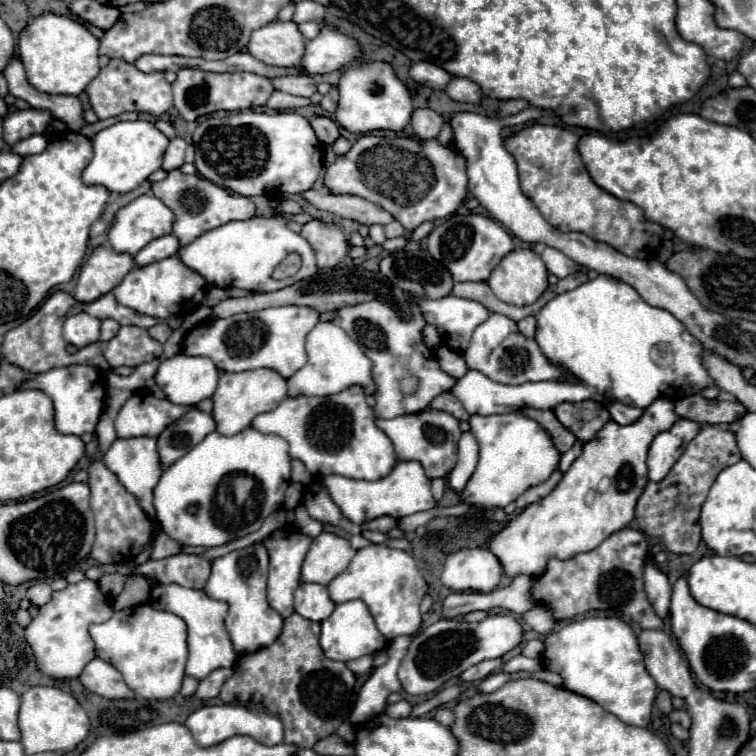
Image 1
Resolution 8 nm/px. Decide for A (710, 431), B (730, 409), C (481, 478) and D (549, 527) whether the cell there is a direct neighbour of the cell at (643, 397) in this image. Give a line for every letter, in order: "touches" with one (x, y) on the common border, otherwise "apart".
A: apart
B: touches (686, 396)
C: touches (495, 414)
D: touches (659, 398)

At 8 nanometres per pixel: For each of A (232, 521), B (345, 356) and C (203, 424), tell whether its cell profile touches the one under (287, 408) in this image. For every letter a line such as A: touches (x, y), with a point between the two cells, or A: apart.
A: touches (277, 436)
B: touches (332, 394)
C: apart

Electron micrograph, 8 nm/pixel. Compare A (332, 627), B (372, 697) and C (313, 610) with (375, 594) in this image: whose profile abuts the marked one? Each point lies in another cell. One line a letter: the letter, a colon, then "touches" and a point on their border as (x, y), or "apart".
A: touches (370, 613)
B: touches (401, 634)
C: touches (329, 596)

